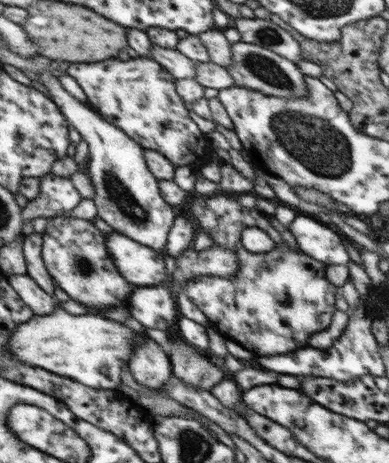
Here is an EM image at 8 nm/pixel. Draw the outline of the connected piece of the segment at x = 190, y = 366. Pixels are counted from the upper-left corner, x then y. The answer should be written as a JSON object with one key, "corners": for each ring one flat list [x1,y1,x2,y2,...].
{"corners":[[169,337,171,343,172,373,187,385,200,390,209,390,221,381,225,375,231,375,243,369,243,363,235,356,228,354,223,361,227,371,221,371,217,365,211,365,205,357,195,355,193,347,189,347,179,337]]}

